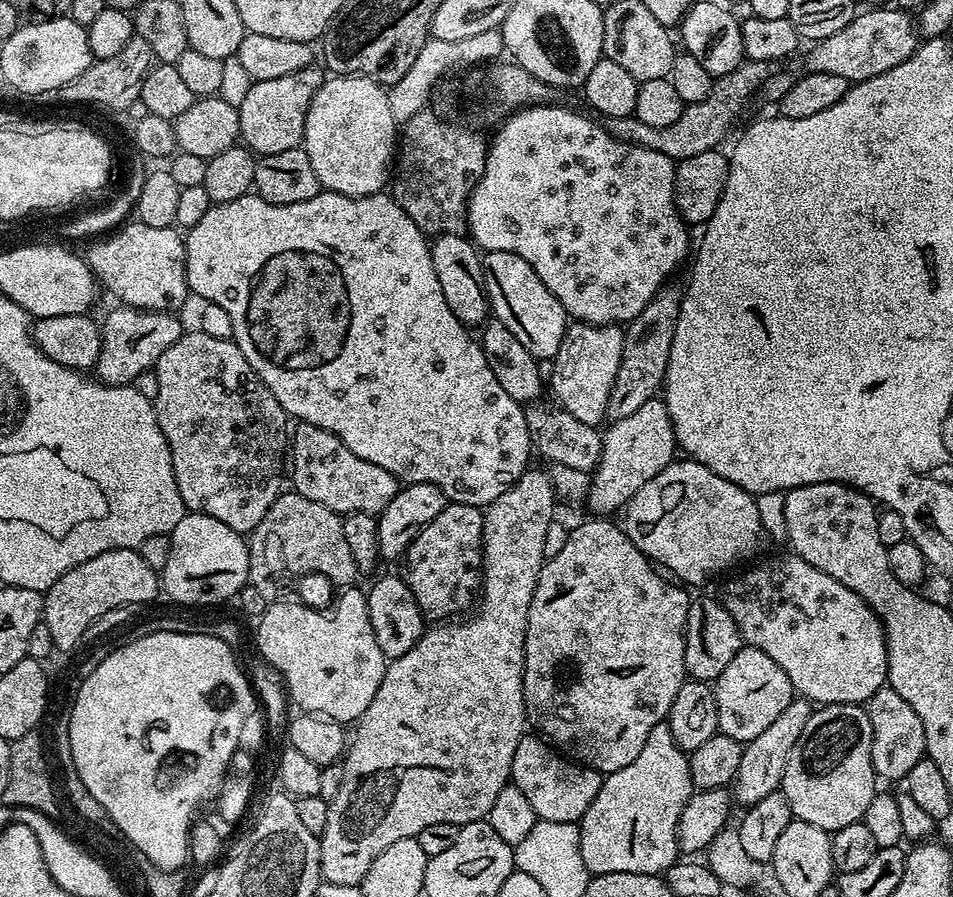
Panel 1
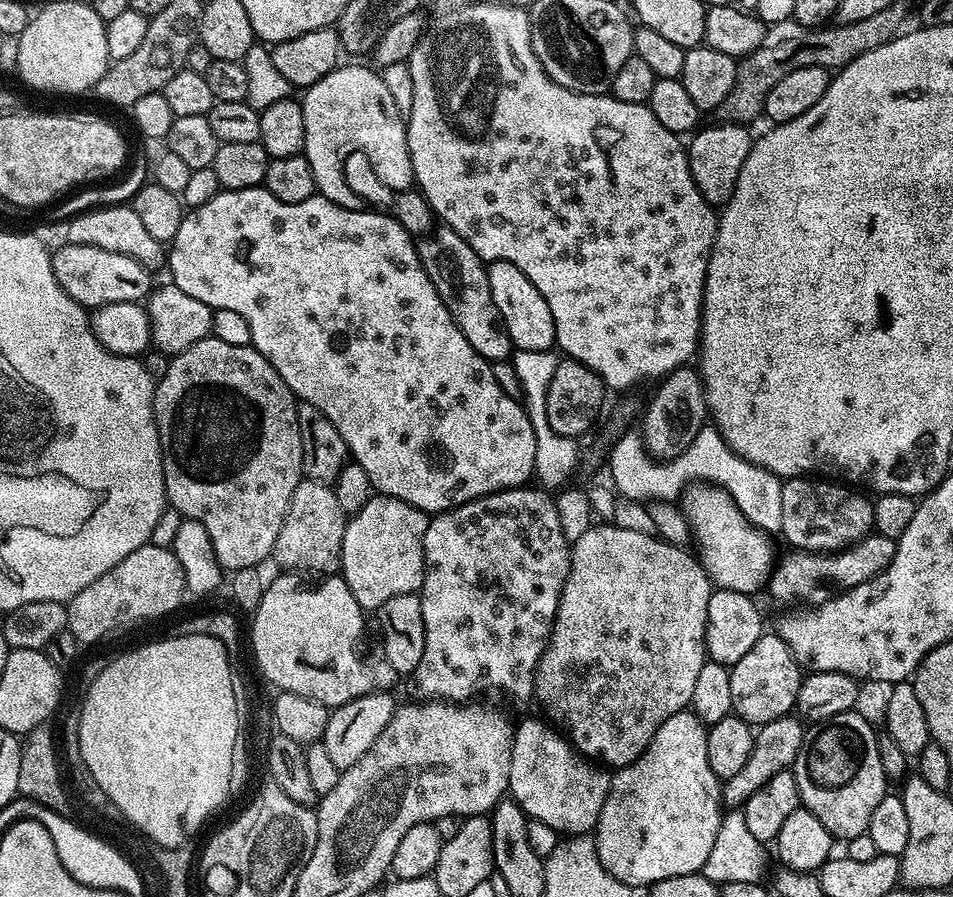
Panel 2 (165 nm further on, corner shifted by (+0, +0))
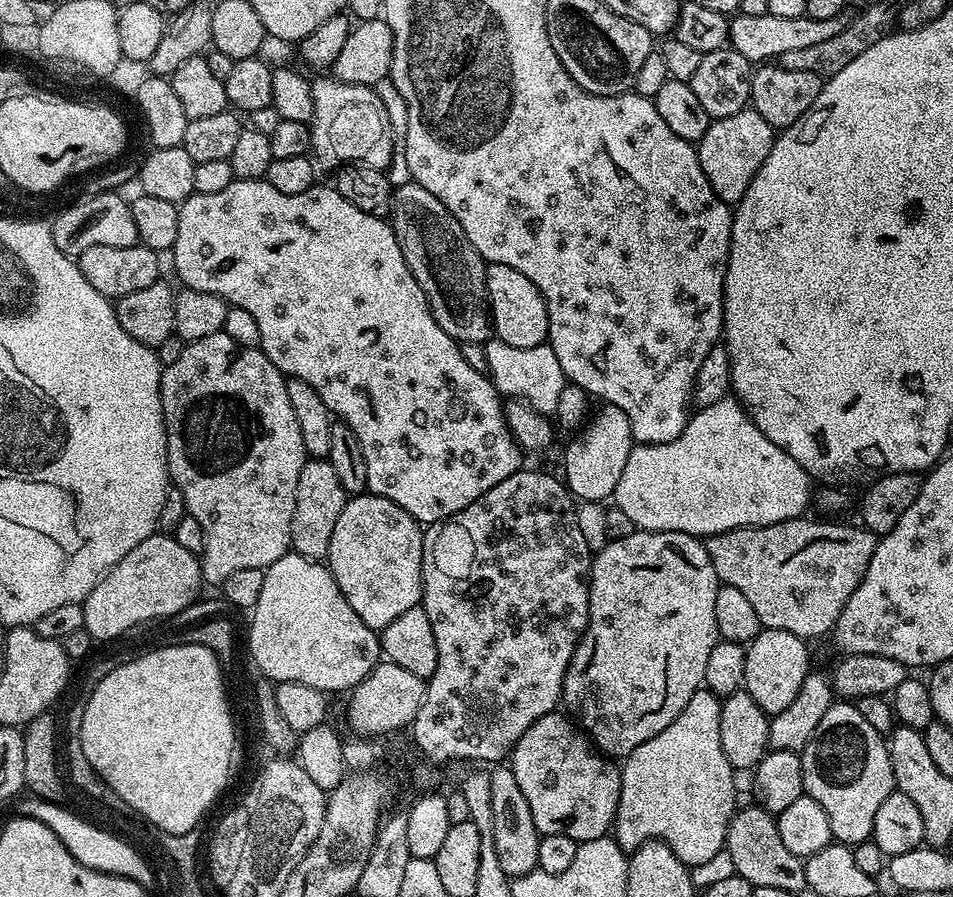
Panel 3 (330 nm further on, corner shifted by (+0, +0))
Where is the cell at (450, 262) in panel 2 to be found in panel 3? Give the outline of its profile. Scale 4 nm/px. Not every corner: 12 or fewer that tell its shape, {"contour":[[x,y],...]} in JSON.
{"contour":[[391,189],[390,223],[438,326],[494,332],[486,261],[430,190]]}

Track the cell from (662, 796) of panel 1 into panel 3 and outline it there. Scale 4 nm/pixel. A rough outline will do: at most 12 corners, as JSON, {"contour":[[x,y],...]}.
{"contour":[[701,686],[623,757],[614,839],[695,866],[738,803]]}

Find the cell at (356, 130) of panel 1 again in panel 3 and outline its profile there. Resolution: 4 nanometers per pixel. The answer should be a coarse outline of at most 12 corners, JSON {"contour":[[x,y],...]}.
{"contour":[[312,84],[312,152],[385,171],[394,141],[373,87]]}

